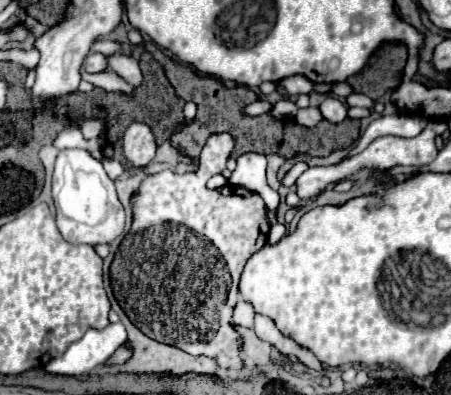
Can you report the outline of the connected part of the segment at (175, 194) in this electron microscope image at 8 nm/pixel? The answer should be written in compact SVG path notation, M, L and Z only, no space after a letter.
M216 133L206 141L196 171L184 175L160 171L146 175L140 181L140 187L130 197L130 233L120 243L110 265L110 287L128 319L150 339L170 343L190 355L212 357L222 369L240 371L240 337L230 325L230 317L238 301L238 281L242 269L252 253L266 245L270 225L260 195L232 185L214 191L206 187L210 171L224 169L226 157L230 157L232 149L232 135Z

